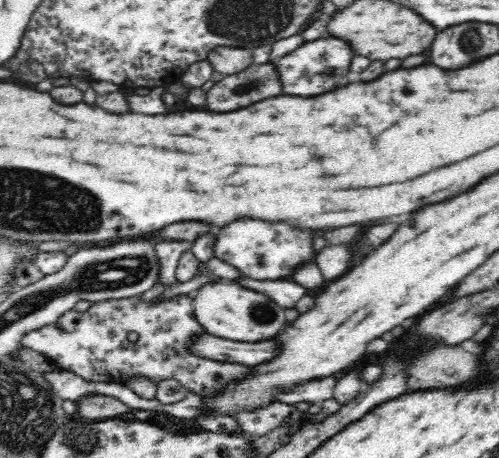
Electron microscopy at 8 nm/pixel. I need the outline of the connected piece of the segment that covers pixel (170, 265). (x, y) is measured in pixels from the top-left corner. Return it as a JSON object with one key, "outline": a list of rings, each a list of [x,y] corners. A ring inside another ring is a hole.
{"outline":[[[161,240],[155,243],[155,254],[159,260],[159,277],[157,277],[157,285],[162,285],[164,289],[176,283],[176,269],[178,261],[183,251],[191,248],[192,242],[179,242]]]}

